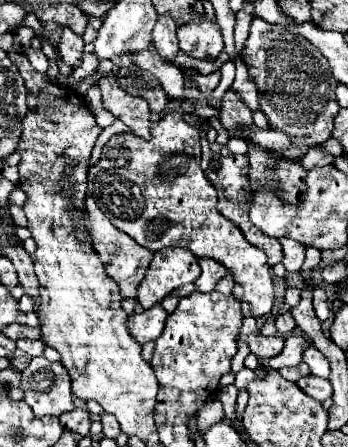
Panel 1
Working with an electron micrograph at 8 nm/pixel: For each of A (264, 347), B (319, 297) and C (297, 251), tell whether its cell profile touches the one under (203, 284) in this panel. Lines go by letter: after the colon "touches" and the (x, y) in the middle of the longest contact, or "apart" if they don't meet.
A: apart
B: apart
C: apart

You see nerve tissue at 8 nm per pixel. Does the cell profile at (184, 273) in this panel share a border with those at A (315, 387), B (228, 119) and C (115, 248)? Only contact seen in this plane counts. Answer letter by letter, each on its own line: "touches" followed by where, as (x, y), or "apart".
A: apart
B: apart
C: touches (144, 275)

